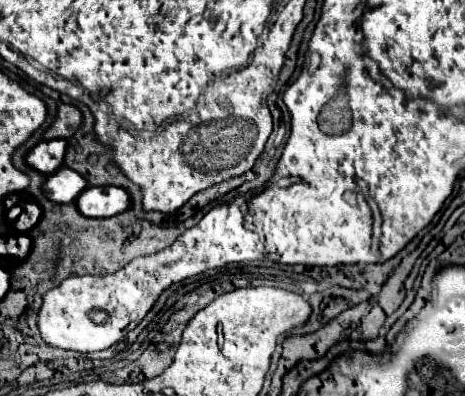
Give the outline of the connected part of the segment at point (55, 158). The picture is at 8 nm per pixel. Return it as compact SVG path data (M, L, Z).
M53 139L53 141L41 141L29 155L27 155L27 163L31 167L35 167L37 171L51 175L55 173L59 167L63 167L65 163L65 147L67 141L65 139Z

